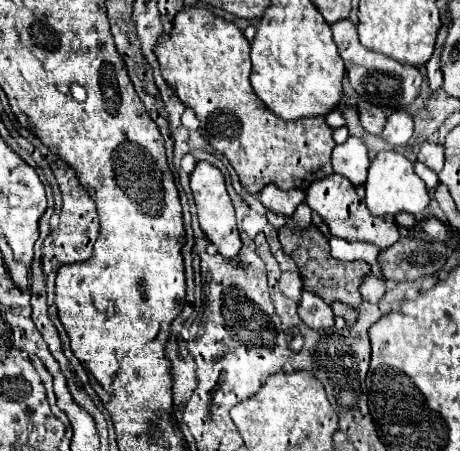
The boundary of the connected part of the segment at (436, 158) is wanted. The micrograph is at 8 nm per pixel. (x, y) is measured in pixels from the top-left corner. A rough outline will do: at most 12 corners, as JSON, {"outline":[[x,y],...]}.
{"outline":[[424,142],[418,152],[418,162],[440,172],[444,152],[440,144]]}

